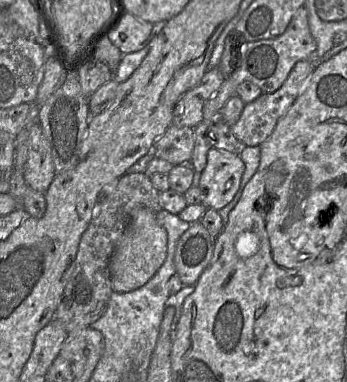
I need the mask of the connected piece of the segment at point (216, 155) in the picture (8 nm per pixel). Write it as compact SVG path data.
M212 147L199 183L203 193L202 205L216 211L228 205L239 191L244 170L239 155Z

